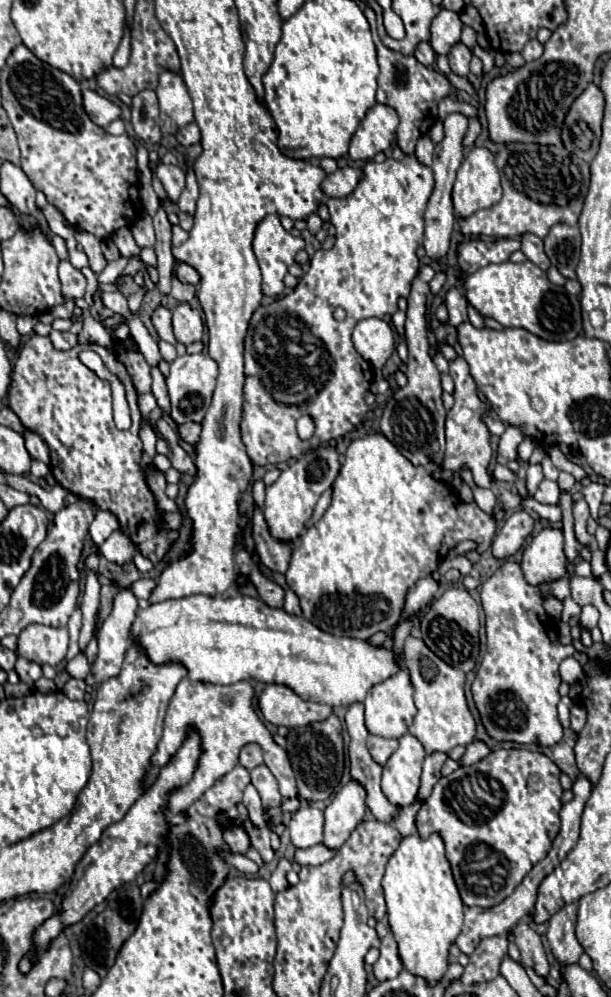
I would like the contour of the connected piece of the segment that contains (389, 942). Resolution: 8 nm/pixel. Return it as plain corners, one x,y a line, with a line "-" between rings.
387,933
383,939
381,939
381,957
377,959
377,963
373,965
373,973
379,981
387,981
387,979
395,979
403,965
401,965
401,957
397,953
397,941
393,937
393,933

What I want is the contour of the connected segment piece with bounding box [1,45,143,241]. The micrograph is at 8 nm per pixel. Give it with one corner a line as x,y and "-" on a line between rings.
19,45
1,71
1,95
3,109
17,133
21,147
21,169
31,183
45,193
47,201
55,205
63,217
75,227
93,233
97,239
109,239
119,227
133,225
141,213
139,179
135,161
135,143
127,135
111,135
103,127
95,125
83,109
81,85
75,77
43,63
25,45

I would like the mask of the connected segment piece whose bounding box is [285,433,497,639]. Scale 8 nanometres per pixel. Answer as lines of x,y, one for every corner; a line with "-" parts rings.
373,433
373,435
365,435
361,439
353,439
345,451
345,457
343,457
343,463
341,463
341,471
337,475
337,479
333,481
333,499
331,499
331,505
329,509
325,511
325,515
305,531
305,535
301,535
301,545
293,551
293,557
291,557
291,565
289,565
289,571
285,573
285,579
287,579
287,585
295,591
295,595
299,597
301,601
301,609
303,609
303,617
307,621
311,621
313,625
317,625
321,631
325,633
333,633
337,637
357,637
357,639
369,639
371,635
375,635
377,631
387,631
389,627
393,627
399,619
399,613
403,609
403,595
409,587
413,587
413,583
421,577
427,577
429,573
433,573
437,569
437,565
445,559
447,551
457,545
459,541
465,541
465,539
473,539
477,541
477,551
483,553
493,537
495,537
495,531
497,531
497,521
493,515
487,515
483,513
475,503
463,503
461,505
457,503
457,497
453,493
453,489
445,483
445,481
437,481
433,479
425,467
415,467
411,465
399,451
397,447
383,435
383,433

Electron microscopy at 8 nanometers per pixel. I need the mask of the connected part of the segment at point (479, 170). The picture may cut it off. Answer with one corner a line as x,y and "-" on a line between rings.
473,147
463,159
453,185
455,217
469,217
479,209
495,205
499,199
501,183
495,155
485,147

